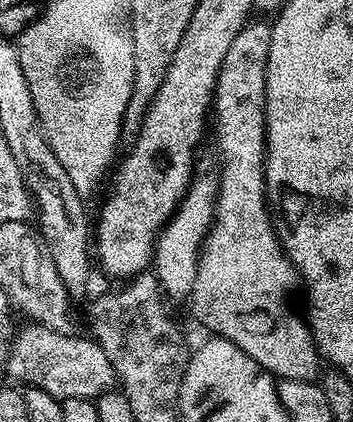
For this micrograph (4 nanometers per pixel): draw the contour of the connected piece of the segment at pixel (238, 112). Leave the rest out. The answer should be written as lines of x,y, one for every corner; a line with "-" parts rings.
250,20
248,25
243,26
238,31
234,41
231,42
230,49
227,50
227,55
223,59
223,67
217,76
217,88
211,106
212,116
217,116
217,157
221,160
221,169
219,168
217,178
217,202
213,212
213,226
209,228
209,234
205,236
205,242
201,244
201,257
197,261
195,283
193,289
189,292
187,304
189,304
190,311
197,316
198,323
203,328
210,329
208,331
210,334
225,337
231,343
235,343
235,347
239,347
239,351
247,351
247,355
251,355
251,359
255,359
255,363
262,365
268,373
273,374
274,378
282,381
305,380
316,382
318,380
317,372
320,371
321,365
323,366
323,358
317,349
317,344
313,338
313,330
309,328
306,318
304,316
296,317
289,310
289,301
285,298
285,292
293,285
295,270
293,262
285,254
285,248
281,246
281,240
277,238
275,221
271,216
271,206
265,196
265,72
267,71
267,55
271,51
271,25
268,20
265,21

